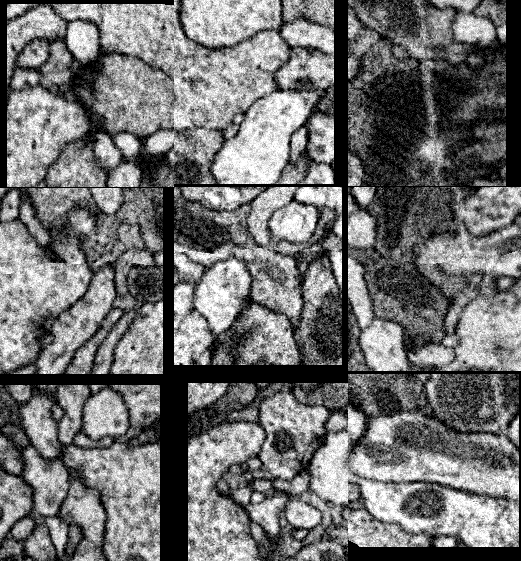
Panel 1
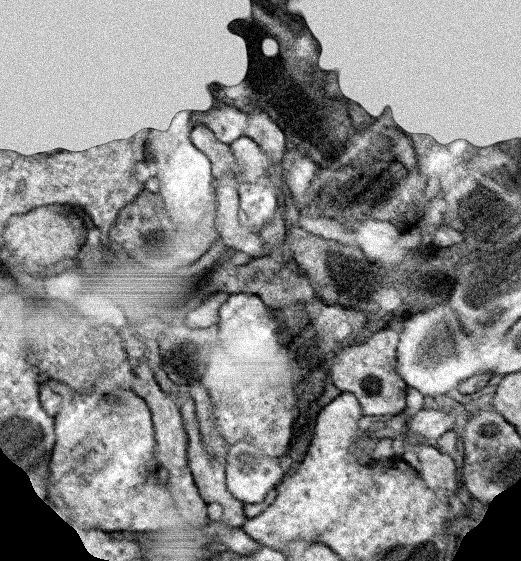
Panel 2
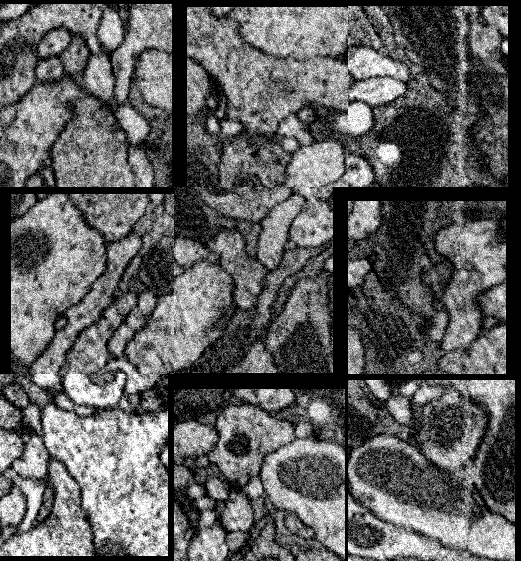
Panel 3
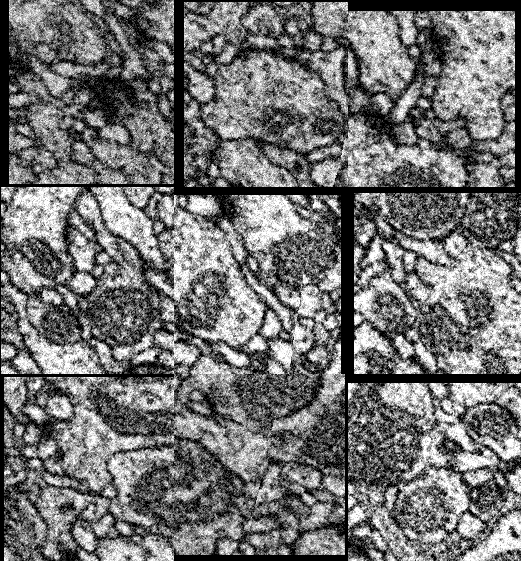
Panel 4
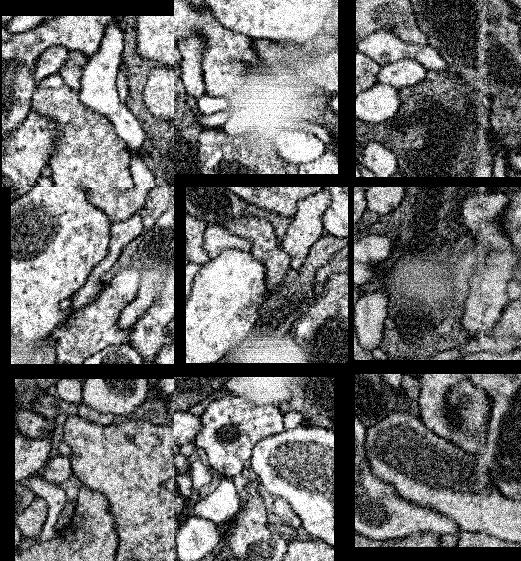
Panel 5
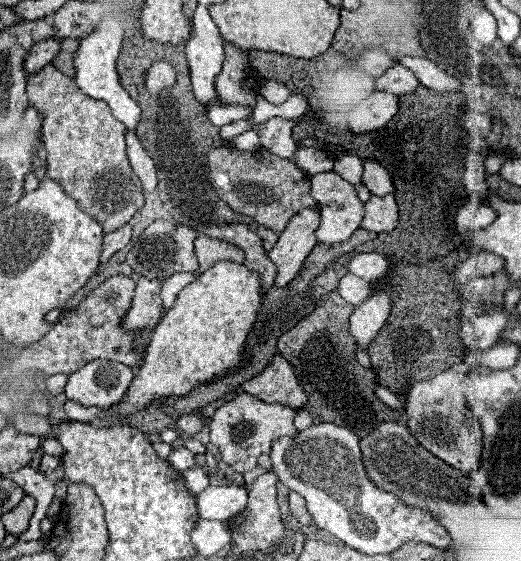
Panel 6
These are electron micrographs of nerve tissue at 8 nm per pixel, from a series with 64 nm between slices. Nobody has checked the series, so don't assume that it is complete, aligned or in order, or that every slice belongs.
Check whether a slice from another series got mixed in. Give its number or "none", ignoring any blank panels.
4

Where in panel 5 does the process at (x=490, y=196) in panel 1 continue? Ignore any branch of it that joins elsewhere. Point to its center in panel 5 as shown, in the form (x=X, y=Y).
(x=483, y=213)

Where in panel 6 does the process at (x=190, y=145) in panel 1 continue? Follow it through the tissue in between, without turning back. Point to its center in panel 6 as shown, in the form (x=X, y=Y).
(x=255, y=184)

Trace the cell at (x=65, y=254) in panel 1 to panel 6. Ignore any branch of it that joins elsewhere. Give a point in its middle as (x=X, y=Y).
(x=86, y=146)

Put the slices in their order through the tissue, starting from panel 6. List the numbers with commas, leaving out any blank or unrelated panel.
6, 5, 3, 2, 1

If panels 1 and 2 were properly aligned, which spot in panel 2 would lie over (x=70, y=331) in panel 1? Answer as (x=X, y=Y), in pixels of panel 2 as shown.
(x=170, y=454)

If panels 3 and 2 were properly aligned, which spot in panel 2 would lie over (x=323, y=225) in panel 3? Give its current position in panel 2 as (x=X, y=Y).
(x=262, y=186)

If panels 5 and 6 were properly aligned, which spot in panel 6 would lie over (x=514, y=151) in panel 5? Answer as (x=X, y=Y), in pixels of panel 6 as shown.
(x=506, y=161)

